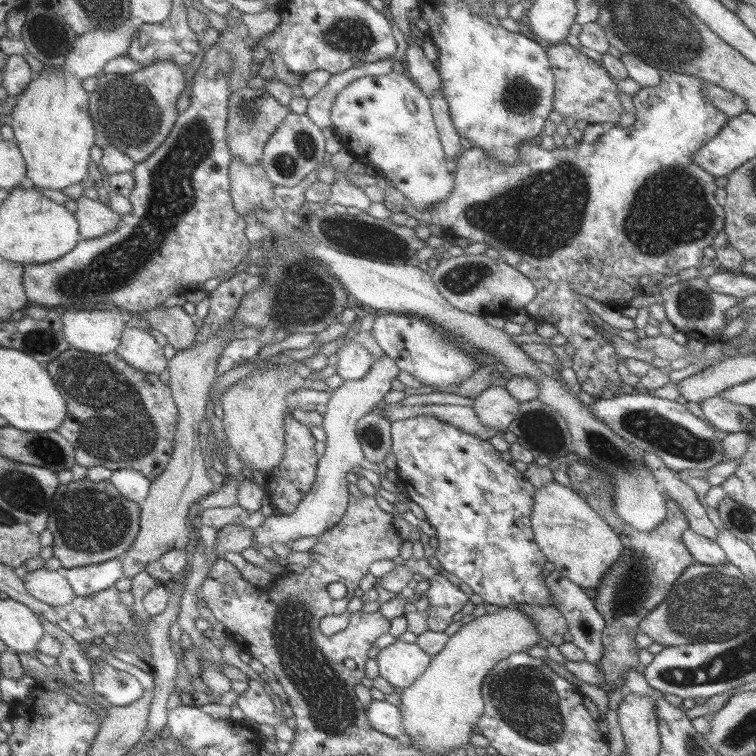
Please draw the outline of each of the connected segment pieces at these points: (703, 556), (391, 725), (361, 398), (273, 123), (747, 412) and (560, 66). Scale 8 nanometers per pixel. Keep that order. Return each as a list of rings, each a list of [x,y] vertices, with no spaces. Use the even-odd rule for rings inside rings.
[[[690,529],[684,530],[682,538],[687,552],[694,558],[695,563],[708,566],[722,566],[727,563],[725,552],[715,540],[700,536]]]
[[[372,700],[366,709],[367,719],[370,726],[392,738],[403,738],[403,728],[400,710],[387,701]]]
[[[384,354],[380,359],[373,359],[372,367],[364,378],[344,381],[337,389],[330,392],[331,397],[326,404],[327,410],[323,415],[322,423],[327,438],[325,453],[318,459],[314,484],[290,514],[273,514],[264,517],[262,524],[257,529],[253,529],[252,548],[258,551],[262,546],[288,545],[288,542],[298,538],[320,535],[331,526],[338,524],[351,497],[346,479],[348,472],[359,468],[379,472],[378,465],[368,462],[363,455],[356,432],[357,422],[390,392],[392,380],[398,377],[398,372],[399,368],[394,364],[394,360]]]
[[[244,88],[230,94],[228,100],[228,119],[226,119],[226,144],[232,158],[242,160],[244,164],[258,164],[261,162],[266,142],[282,124],[291,110],[282,106],[263,89]]]
[[[720,395],[699,404],[706,422],[726,433],[749,432],[753,428],[754,410],[743,404],[734,404]]]
[[[569,43],[550,45],[547,57],[555,81],[553,110],[562,117],[574,118],[589,124],[618,124],[625,112],[618,100],[616,84],[599,61],[590,59]]]

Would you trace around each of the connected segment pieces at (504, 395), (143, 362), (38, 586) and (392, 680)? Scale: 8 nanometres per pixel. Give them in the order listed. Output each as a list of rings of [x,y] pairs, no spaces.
[[[492,386],[483,390],[471,404],[479,421],[492,430],[506,433],[516,418],[521,403],[510,396],[506,387]]]
[[[126,327],[115,352],[118,359],[134,370],[157,375],[167,370],[168,360],[163,348],[142,328]]]
[[[40,568],[24,576],[24,586],[27,594],[39,602],[52,606],[62,606],[72,602],[74,592],[66,579],[67,570],[47,570]]]
[[[398,639],[394,644],[380,649],[375,660],[379,675],[395,688],[404,689],[411,686],[429,667],[432,657],[418,645]]]

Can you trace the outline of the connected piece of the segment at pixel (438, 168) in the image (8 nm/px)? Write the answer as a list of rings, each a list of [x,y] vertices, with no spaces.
[[[390,72],[384,76],[366,76],[348,84],[334,100],[330,120],[333,130],[340,138],[342,148],[346,148],[356,158],[356,162],[368,167],[374,166],[377,174],[381,175],[379,172],[382,170],[384,178],[391,180],[416,210],[428,210],[452,192],[452,165],[444,155],[429,98],[420,92],[420,88],[406,73]]]

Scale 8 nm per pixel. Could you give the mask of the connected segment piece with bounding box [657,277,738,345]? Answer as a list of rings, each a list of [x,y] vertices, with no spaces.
[[[695,277],[693,279],[681,280],[669,287],[657,290],[662,297],[662,305],[666,312],[666,320],[669,320],[677,329],[688,338],[706,342],[718,340],[717,336],[722,327],[728,322],[724,313],[726,310],[736,306],[738,299],[735,296],[725,295],[713,291],[706,277]]]

